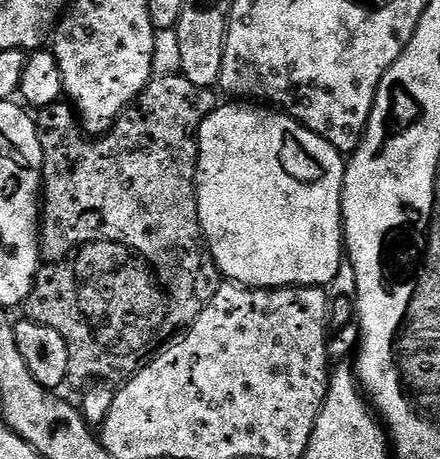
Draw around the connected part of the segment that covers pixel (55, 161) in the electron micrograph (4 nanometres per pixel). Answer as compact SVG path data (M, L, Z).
M182 73L167 77L152 77L147 89L135 99L133 105L119 115L110 131L102 136L92 136L83 128L79 115L66 101L60 100L42 107L37 114L39 139L43 149L43 188L41 191L41 258L39 277L35 289L25 303L26 317L37 324L57 328L69 344L71 374L80 374L87 380L126 379L143 370L176 336L182 335L201 316L201 312L213 300L221 285L221 275L215 266L203 229L199 223L199 195L197 171L199 168L199 129L201 124L217 108L214 89L193 84Z

